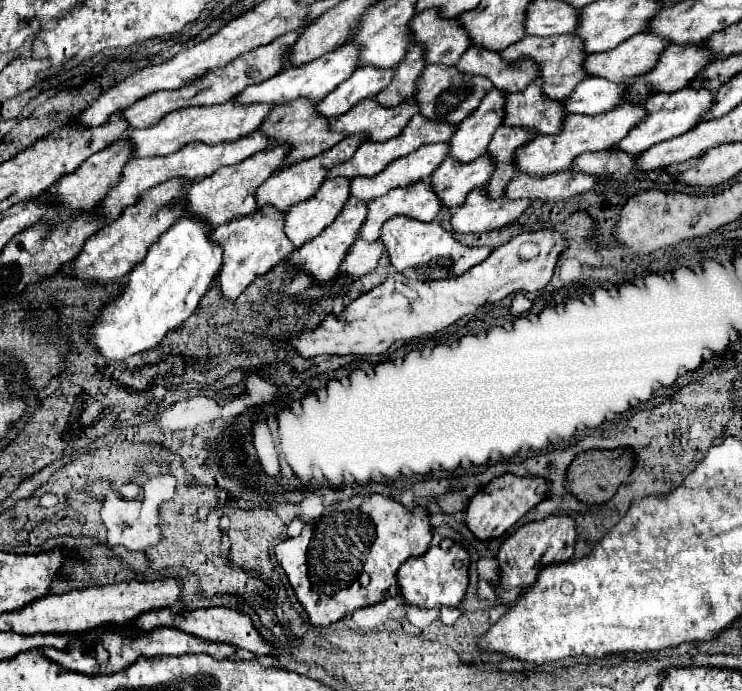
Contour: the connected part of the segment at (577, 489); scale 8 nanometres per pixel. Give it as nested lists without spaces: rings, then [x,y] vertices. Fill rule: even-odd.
[[[616,448],[616,450],[588,450],[582,452],[580,456],[576,456],[566,472],[566,490],[580,502],[594,506],[594,504],[604,504],[608,502],[618,486],[622,482],[626,482],[626,478],[630,476],[630,470],[634,466],[634,454],[630,448]]]

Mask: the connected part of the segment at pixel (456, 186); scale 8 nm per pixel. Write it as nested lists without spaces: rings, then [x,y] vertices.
[[[480,156],[472,160],[472,164],[452,164],[452,160],[446,158],[428,178],[428,184],[434,188],[440,204],[452,208],[462,204],[468,192],[482,188],[492,174],[492,168],[494,164],[488,156]]]

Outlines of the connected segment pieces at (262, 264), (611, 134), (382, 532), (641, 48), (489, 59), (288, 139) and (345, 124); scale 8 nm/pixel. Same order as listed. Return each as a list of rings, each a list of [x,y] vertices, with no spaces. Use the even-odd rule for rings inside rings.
[[[266,206],[262,212],[254,212],[252,216],[232,220],[230,224],[222,224],[212,230],[212,242],[222,248],[222,268],[218,272],[218,286],[224,298],[236,300],[246,286],[282,262],[288,254],[294,252],[292,242],[284,234],[284,214]]]
[[[620,104],[608,112],[594,114],[594,116],[566,116],[564,126],[554,136],[536,136],[528,144],[520,146],[514,154],[514,168],[522,174],[532,178],[544,178],[548,174],[568,170],[572,160],[584,152],[606,150],[620,142],[632,126],[636,126],[644,118],[644,108],[632,108],[632,104]]]
[[[382,494],[372,496],[354,496],[348,502],[336,502],[324,510],[324,514],[310,524],[304,526],[298,538],[288,538],[274,548],[276,560],[284,568],[290,586],[302,608],[306,610],[312,626],[330,626],[340,618],[352,614],[358,608],[372,606],[382,602],[384,598],[398,594],[396,572],[408,558],[418,558],[428,550],[432,540],[432,530],[428,522],[428,512],[422,508],[408,510],[400,502],[392,498],[384,498]],[[366,572],[370,576],[370,584],[366,588],[358,586],[358,576]]]
[[[646,32],[634,34],[618,48],[586,56],[584,70],[588,76],[606,78],[610,82],[630,82],[636,76],[642,76],[656,64],[656,56],[666,48],[664,40],[648,36]]]
[[[470,46],[462,54],[462,58],[456,62],[456,68],[468,76],[488,78],[498,92],[506,94],[518,92],[520,88],[524,88],[524,84],[536,80],[536,72],[532,72],[532,68],[524,68],[524,64],[520,64],[520,68],[508,68],[508,64],[500,60],[498,52],[476,46]]]
[[[300,100],[300,104],[284,104],[284,108],[274,108],[258,126],[258,130],[274,144],[288,144],[290,150],[284,162],[296,164],[306,158],[318,156],[344,140],[344,136],[332,136],[332,132],[324,132],[324,124],[328,124],[328,120],[320,120],[320,116],[316,116],[316,104],[304,104],[304,100]]]
[[[374,98],[362,100],[344,116],[330,122],[330,130],[352,134],[366,134],[370,142],[386,142],[402,132],[408,120],[416,114],[416,102],[404,100],[396,108],[380,108]]]

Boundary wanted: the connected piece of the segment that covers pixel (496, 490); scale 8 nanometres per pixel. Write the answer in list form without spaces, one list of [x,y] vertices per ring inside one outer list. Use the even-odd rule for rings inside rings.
[[[502,474],[490,480],[484,488],[480,488],[468,502],[464,510],[466,528],[482,542],[504,536],[528,510],[532,510],[538,502],[544,500],[548,492],[548,484],[542,478],[520,478],[514,474]]]

